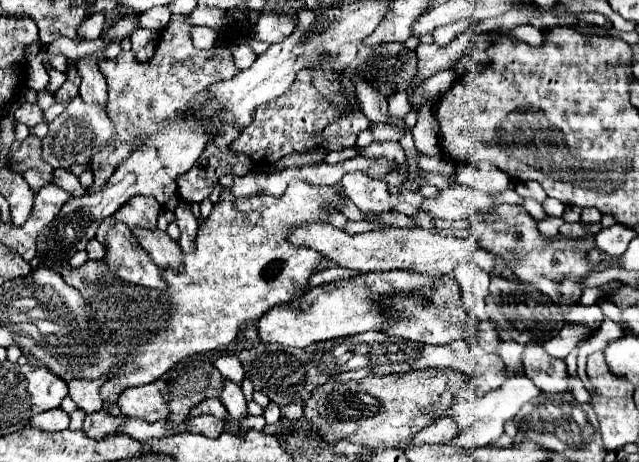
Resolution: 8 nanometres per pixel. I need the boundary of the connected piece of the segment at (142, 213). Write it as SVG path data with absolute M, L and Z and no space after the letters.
M134 196L130 198L116 214L102 220L102 224L96 230L96 240L106 246L106 234L114 222L126 222L130 228L156 228L158 214L162 212L162 204L158 204L156 198L150 196Z

